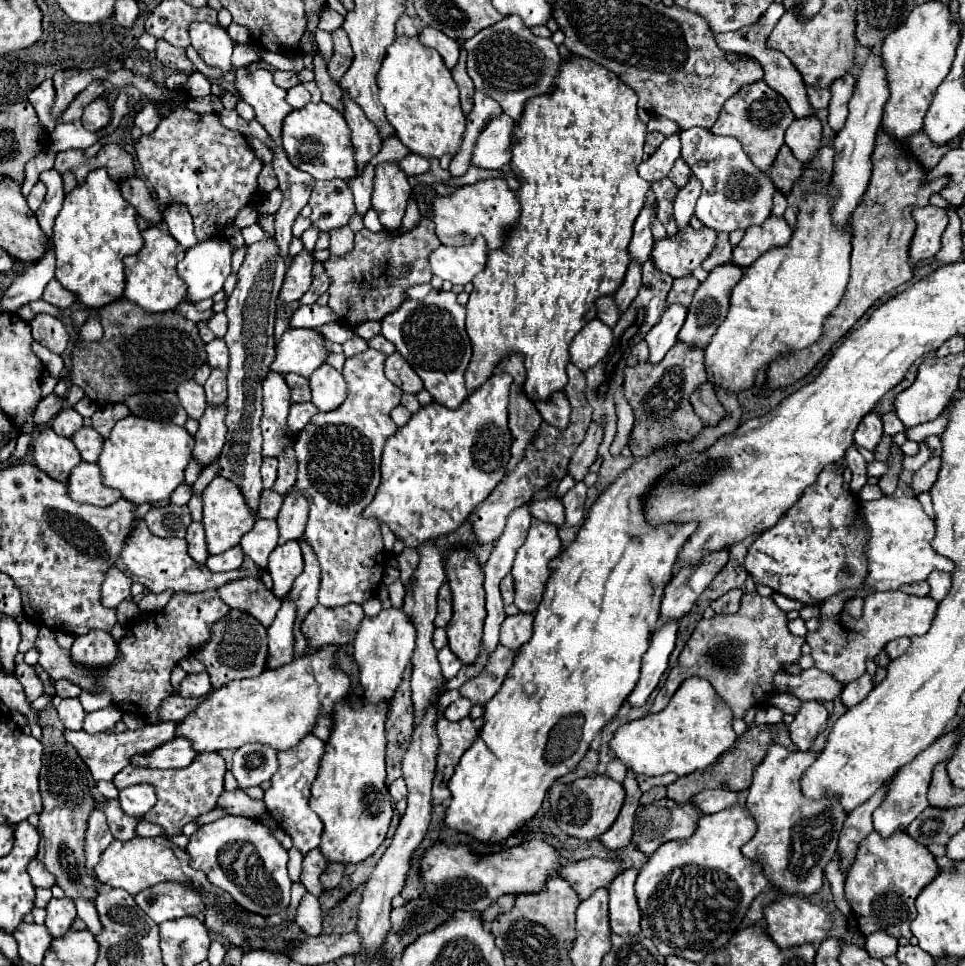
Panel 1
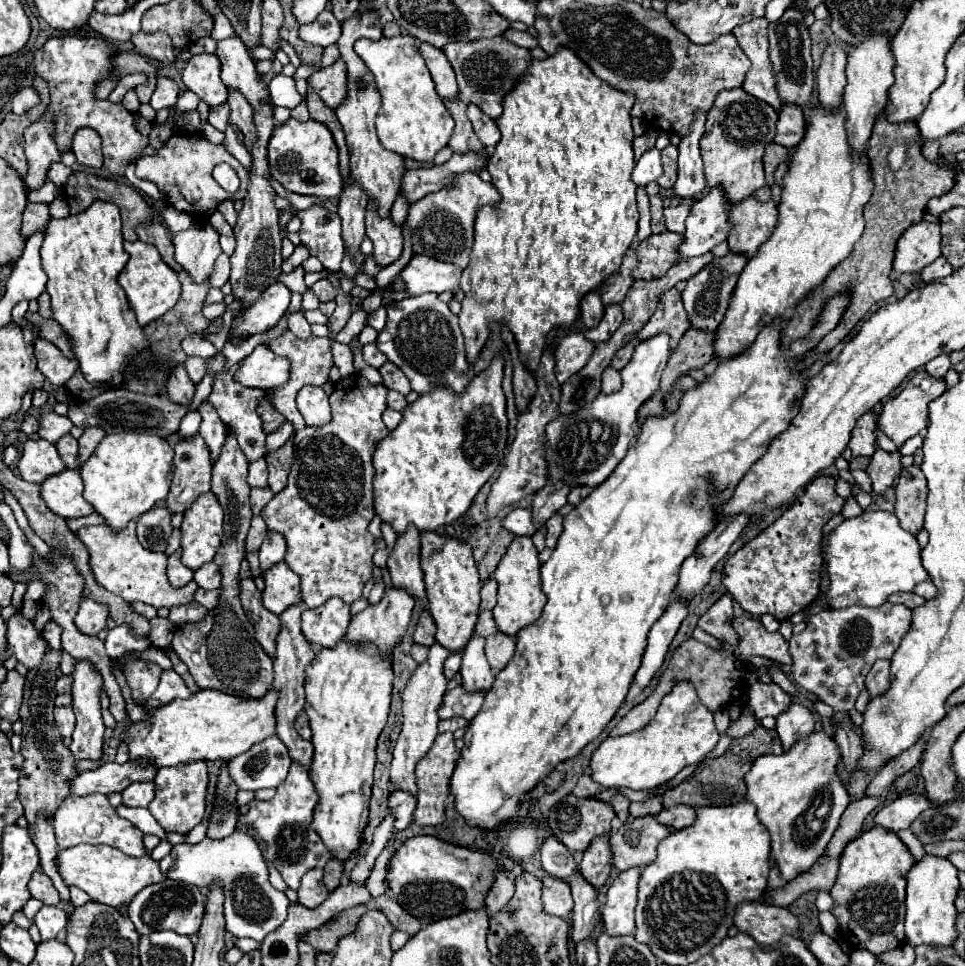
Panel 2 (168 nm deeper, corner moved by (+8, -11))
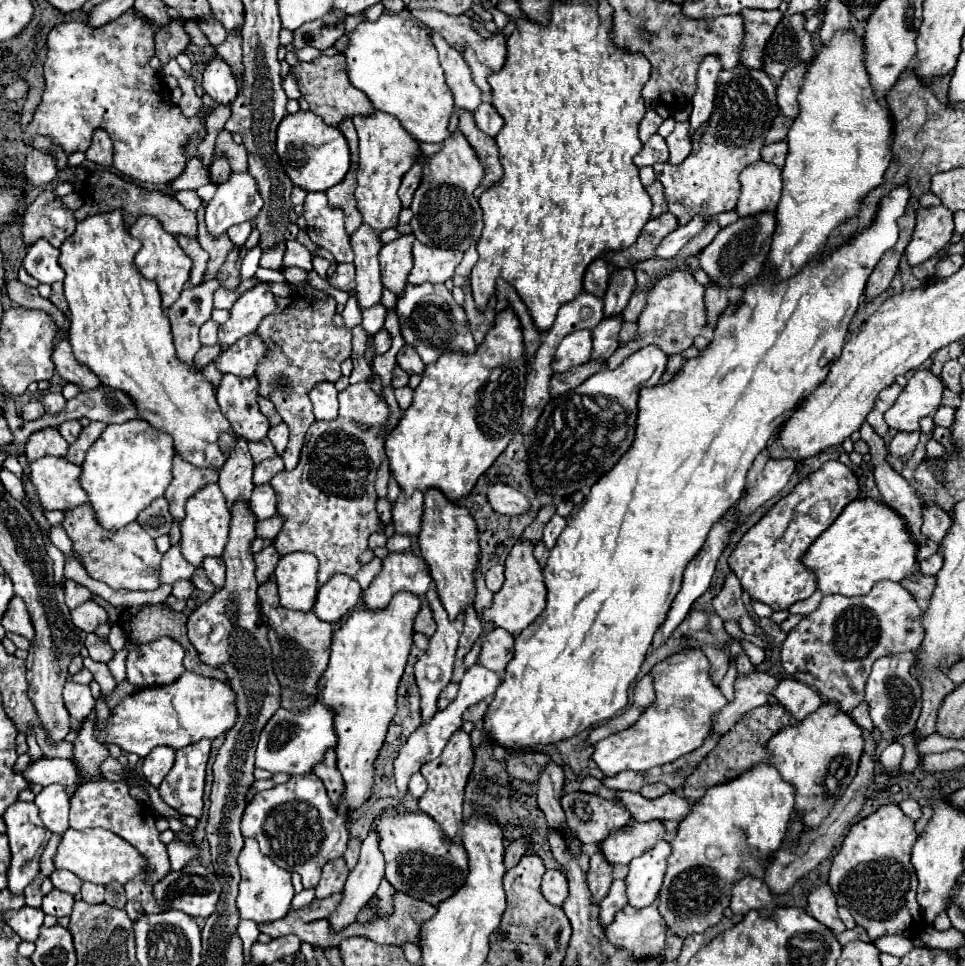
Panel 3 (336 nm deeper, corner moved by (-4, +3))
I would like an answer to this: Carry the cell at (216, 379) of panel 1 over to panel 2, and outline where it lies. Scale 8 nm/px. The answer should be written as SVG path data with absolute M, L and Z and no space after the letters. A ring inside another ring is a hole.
M210 402L200 404L198 408L202 412L202 424L198 434L204 438L204 442L208 444L210 450L210 460L214 464L214 460L220 456L220 450L224 446L224 438L226 438L226 426L220 422L214 406Z

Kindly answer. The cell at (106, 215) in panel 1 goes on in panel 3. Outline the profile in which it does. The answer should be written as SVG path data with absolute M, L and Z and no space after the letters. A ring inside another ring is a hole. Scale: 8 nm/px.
M122 210L94 214L80 220L76 224L74 234L68 236L60 246L58 262L66 272L64 296L70 306L70 344L74 356L80 364L88 366L104 386L128 392L136 402L140 416L146 422L150 422L156 430L166 432L174 438L174 448L184 460L200 468L220 468L226 458L218 448L218 432L232 432L232 428L218 408L212 384L202 378L196 366L186 368L186 364L180 364L172 344L170 320L164 316L160 308L158 288L154 282L144 280L144 276L134 266L134 254L140 248L142 244L136 238L132 238L124 226Z

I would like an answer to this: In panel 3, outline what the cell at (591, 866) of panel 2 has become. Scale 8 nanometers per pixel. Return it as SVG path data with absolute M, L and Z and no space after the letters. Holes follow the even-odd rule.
M600 850L590 856L588 884L598 902L608 894L608 888L612 884L612 864L604 858L604 854L600 854Z

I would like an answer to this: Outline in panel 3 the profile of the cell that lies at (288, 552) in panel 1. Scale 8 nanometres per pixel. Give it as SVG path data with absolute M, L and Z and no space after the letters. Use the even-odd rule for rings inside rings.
M294 552L280 558L276 566L276 584L280 604L288 610L308 612L318 592L318 558L308 552Z

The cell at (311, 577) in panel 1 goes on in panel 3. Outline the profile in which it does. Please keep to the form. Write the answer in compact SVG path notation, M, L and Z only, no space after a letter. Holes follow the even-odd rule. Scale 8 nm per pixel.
M332 748L326 750L324 754L324 760L318 762L312 770L318 778L322 778L328 794L330 794L330 800L334 806L340 804L340 796L344 792L344 784L342 784L342 776L340 776L340 770L336 768L336 754Z

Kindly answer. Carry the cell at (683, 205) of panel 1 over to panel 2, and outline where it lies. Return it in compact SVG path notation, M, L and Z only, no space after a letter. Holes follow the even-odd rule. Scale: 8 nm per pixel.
M696 110L690 132L678 144L678 180L674 184L678 198L694 196L704 188L704 162L698 148L698 142L704 134L704 124L706 112Z

